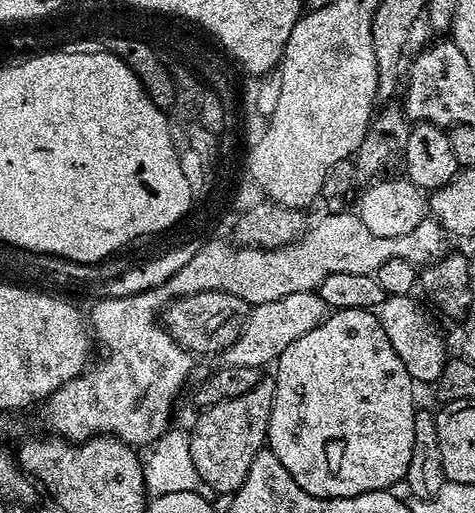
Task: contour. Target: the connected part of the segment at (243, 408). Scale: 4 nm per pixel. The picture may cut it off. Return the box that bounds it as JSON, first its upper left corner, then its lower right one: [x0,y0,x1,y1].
[189,377,274,497]

